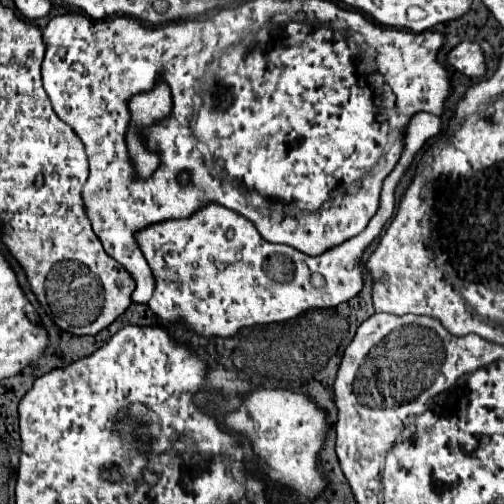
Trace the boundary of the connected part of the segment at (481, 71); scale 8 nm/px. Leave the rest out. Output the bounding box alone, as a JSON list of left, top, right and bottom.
[448,42,486,78]

